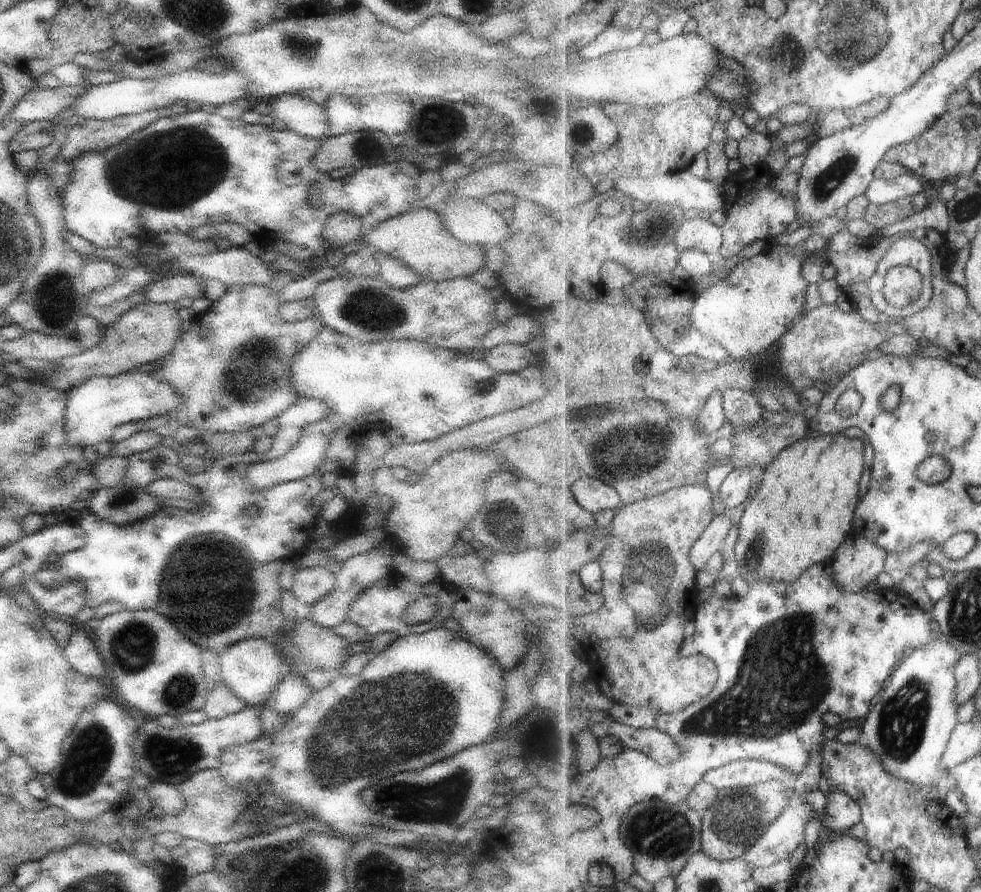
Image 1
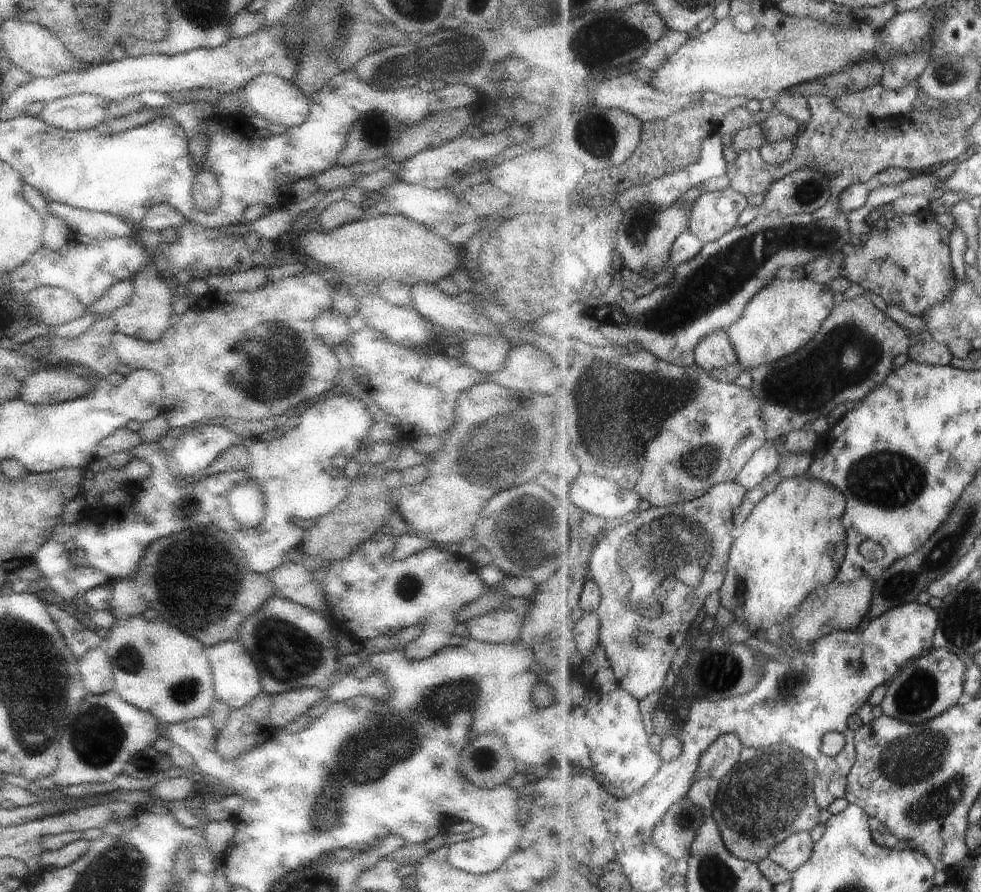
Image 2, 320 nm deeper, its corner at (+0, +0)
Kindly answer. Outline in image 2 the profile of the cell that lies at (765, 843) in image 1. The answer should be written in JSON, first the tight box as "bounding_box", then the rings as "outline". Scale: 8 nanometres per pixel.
{"bounding_box":[768,831,815,872],"outline":[[[807,831],[795,833],[783,842],[776,844],[768,856],[773,862],[793,872],[803,866],[812,856],[815,843]]]}

